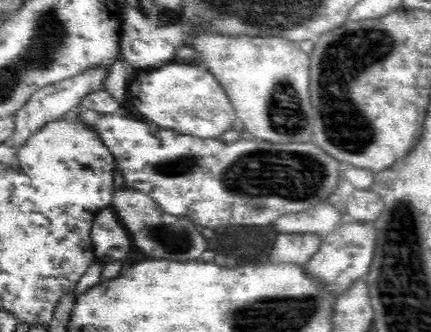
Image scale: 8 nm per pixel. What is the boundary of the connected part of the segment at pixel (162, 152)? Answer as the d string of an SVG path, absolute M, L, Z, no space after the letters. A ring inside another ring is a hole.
M81 109L77 110L77 114L77 118L83 119L85 122L90 122L98 130L99 137L103 139L103 143L107 145L110 152L113 152L116 166L121 171L123 178L125 178L125 184L128 188L138 190L139 193L151 197L163 212L172 214L173 216L188 218L191 222L195 222L195 225L199 224L203 228L213 229L217 228L217 226L235 226L235 224L241 224L241 226L265 226L265 224L271 224L272 221L277 220L279 216L305 212L315 205L325 203L325 200L338 188L337 183L343 178L341 172L347 166L347 164L342 164L339 160L329 157L323 149L320 149L314 143L301 144L301 142L287 142L287 144L273 144L273 142L263 142L263 140L237 140L237 142L225 144L225 142L219 142L219 140L215 140L214 138L201 138L191 134L181 134L155 124L151 128L149 124L145 124L145 121L133 120L132 116L127 116L123 112L118 114L101 114L94 110Z

